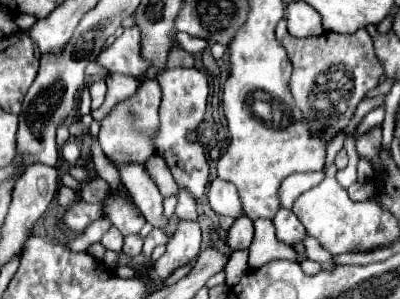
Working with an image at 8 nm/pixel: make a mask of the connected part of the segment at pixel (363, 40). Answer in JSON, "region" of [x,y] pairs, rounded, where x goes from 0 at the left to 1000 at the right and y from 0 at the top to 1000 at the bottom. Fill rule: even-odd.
{"region":[[[713,67],[693,80],[688,120],[733,214],[733,247],[723,261],[728,321],[768,401],[778,448],[823,482],[848,441],[868,435],[893,348],[958,254],[958,227],[933,174],[933,134],[908,94],[883,114],[808,107],[798,120],[738,127],[718,107]]]}

